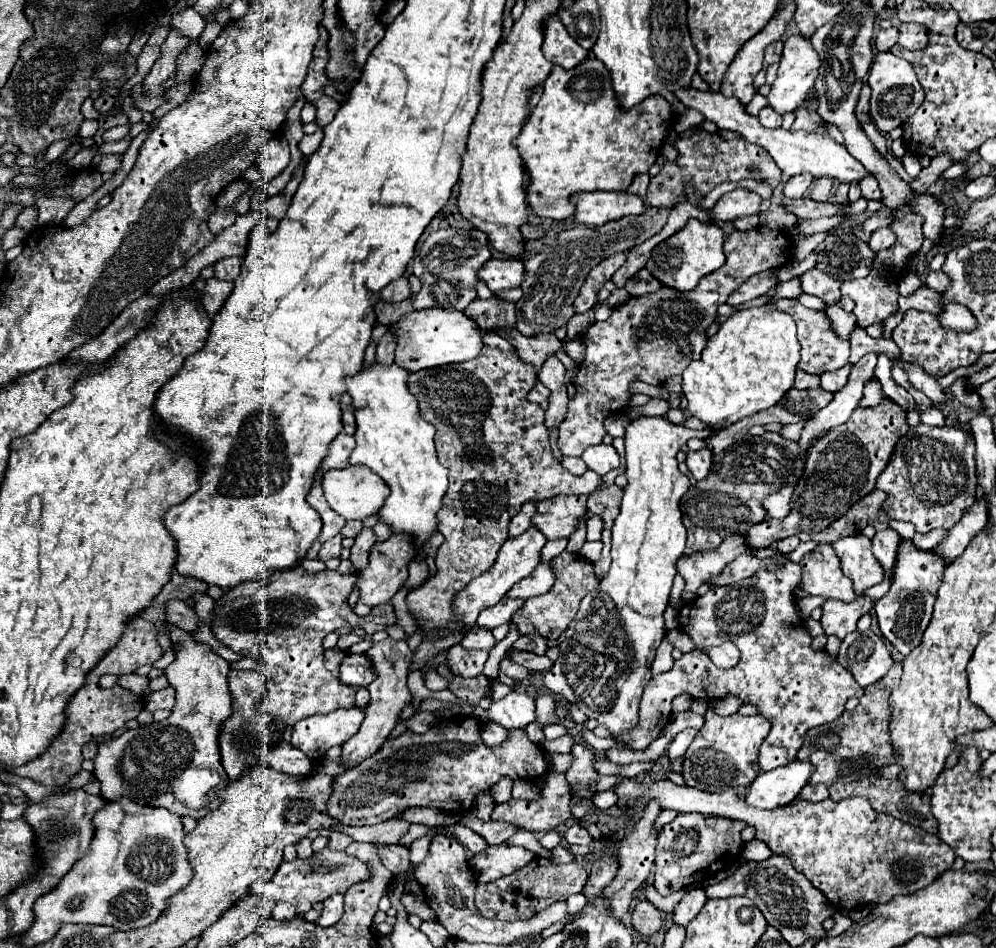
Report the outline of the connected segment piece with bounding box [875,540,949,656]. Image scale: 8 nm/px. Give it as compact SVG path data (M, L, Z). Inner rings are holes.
M903 540L897 550L895 576L889 592L877 600L875 614L881 634L895 646L895 650L907 656L915 646L919 646L923 632L931 620L933 604L937 600L937 590L941 586L943 570L949 562L933 556L931 552L917 550L909 540Z

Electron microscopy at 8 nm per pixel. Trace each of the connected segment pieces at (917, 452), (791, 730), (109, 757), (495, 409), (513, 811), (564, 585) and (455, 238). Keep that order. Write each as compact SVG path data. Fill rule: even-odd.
M925 426L911 428L899 438L891 462L877 478L877 488L887 494L883 510L889 518L911 522L915 532L927 534L935 528L953 528L963 512L975 502L977 466L971 432L955 426Z
M787 562L779 570L759 570L751 578L743 578L731 586L711 588L693 602L685 602L679 608L679 630L689 634L697 646L733 642L741 650L739 664L731 670L721 670L707 654L683 654L669 672L651 678L641 698L639 726L631 734L619 734L615 740L631 750L645 750L667 726L671 702L679 694L689 694L699 700L703 700L703 692L709 700L739 696L745 704L757 706L761 716L773 724L771 734L761 744L759 768L767 772L793 762L807 730L839 718L845 702L861 690L855 678L825 650L813 652L811 636L803 628L803 620L793 602L793 590L799 582L801 566Z
M167 622L165 630L171 642L179 646L175 648L177 660L165 668L165 676L177 692L175 708L171 710L171 716L163 722L139 726L135 730L127 730L115 740L103 742L95 758L93 774L101 782L101 796L107 800L129 796L141 804L163 806L179 816L193 816L199 820L211 810L215 810L221 804L221 800L213 798L205 808L191 810L175 800L171 786L177 780L177 776L189 766L217 770L225 780L225 786L229 784L229 778L221 766L221 754L217 744L219 726L233 712L231 694L227 688L229 662L217 656L207 644L197 642L189 632L181 630L179 626L169 626Z
M487 332L483 336L483 350L479 358L471 362L439 366L435 370L419 370L407 380L409 390L419 398L421 416L437 428L437 458L449 470L449 488L437 514L439 532L445 536L445 542L437 550L437 574L423 586L411 590L407 596L407 604L423 632L437 630L441 634L441 630L447 630L447 626L451 630L451 624L455 624L451 616L453 598L467 586L467 582L495 564L497 552L507 540L509 520L525 502L539 502L555 498L557 494L591 494L603 482L603 478L591 470L587 470L587 476L573 476L553 458L545 428L545 412L539 408L539 404L527 402L527 392L535 380L535 368L521 362L515 354L515 348L495 332Z
M551 772L547 774L545 782L543 782L543 796L535 802L525 802L525 800L515 800L511 798L505 804L497 804L491 812L491 820L503 820L509 824L515 824L521 830L529 830L529 832L549 832L557 826L561 826L567 818L571 818L571 788L567 786L567 778L561 772Z
M555 566L555 572L559 568L561 568L561 574L559 574L561 578L555 578L551 590L543 596L525 600L525 604L513 614L513 624L521 634L539 634L547 640L557 640L561 632L565 632L571 620L575 618L581 598L591 590L595 590L599 584L595 578L595 572L577 572L577 566L573 566L573 572L569 570L569 566ZM565 572L567 572L567 580L565 580Z
M437 230L427 236L413 260L413 274L421 280L421 292L413 296L413 308L455 308L465 310L475 300L477 270L491 258L487 236L479 230Z

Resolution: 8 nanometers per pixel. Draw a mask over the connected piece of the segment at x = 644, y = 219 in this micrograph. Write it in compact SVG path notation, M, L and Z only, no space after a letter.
M675 204L663 206L663 210L649 208L645 214L619 218L599 228L575 226L571 230L559 232L553 240L545 238L539 252L531 254L525 260L525 278L521 282L523 298L515 302L515 310L517 310L515 328L523 336L535 336L541 332L555 332L557 328L565 326L569 318L575 314L573 302L591 268L595 268L603 258L609 258L611 254L617 252L627 252L633 246L643 244L645 240L655 236L667 220L667 210L671 210L673 206Z

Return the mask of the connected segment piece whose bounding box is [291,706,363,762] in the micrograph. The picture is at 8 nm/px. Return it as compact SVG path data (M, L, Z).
M359 706L335 710L329 714L313 714L293 726L291 744L307 754L313 762L321 760L331 746L347 742L359 730L363 710Z

